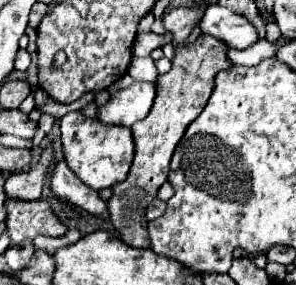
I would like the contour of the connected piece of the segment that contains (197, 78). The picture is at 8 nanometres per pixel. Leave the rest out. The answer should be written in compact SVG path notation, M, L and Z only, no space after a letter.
M202 34L196 42L188 46L178 46L176 56L172 58L172 70L168 74L158 76L158 96L154 100L150 114L132 126L136 154L128 178L112 186L112 198L108 200L110 220L126 244L136 248L148 246L146 208L152 202L152 198L156 198L158 188L168 180L170 158L174 154L174 148L180 142L186 126L204 110L214 88L214 76L220 70L226 70L230 64L232 62L226 58L226 44Z

